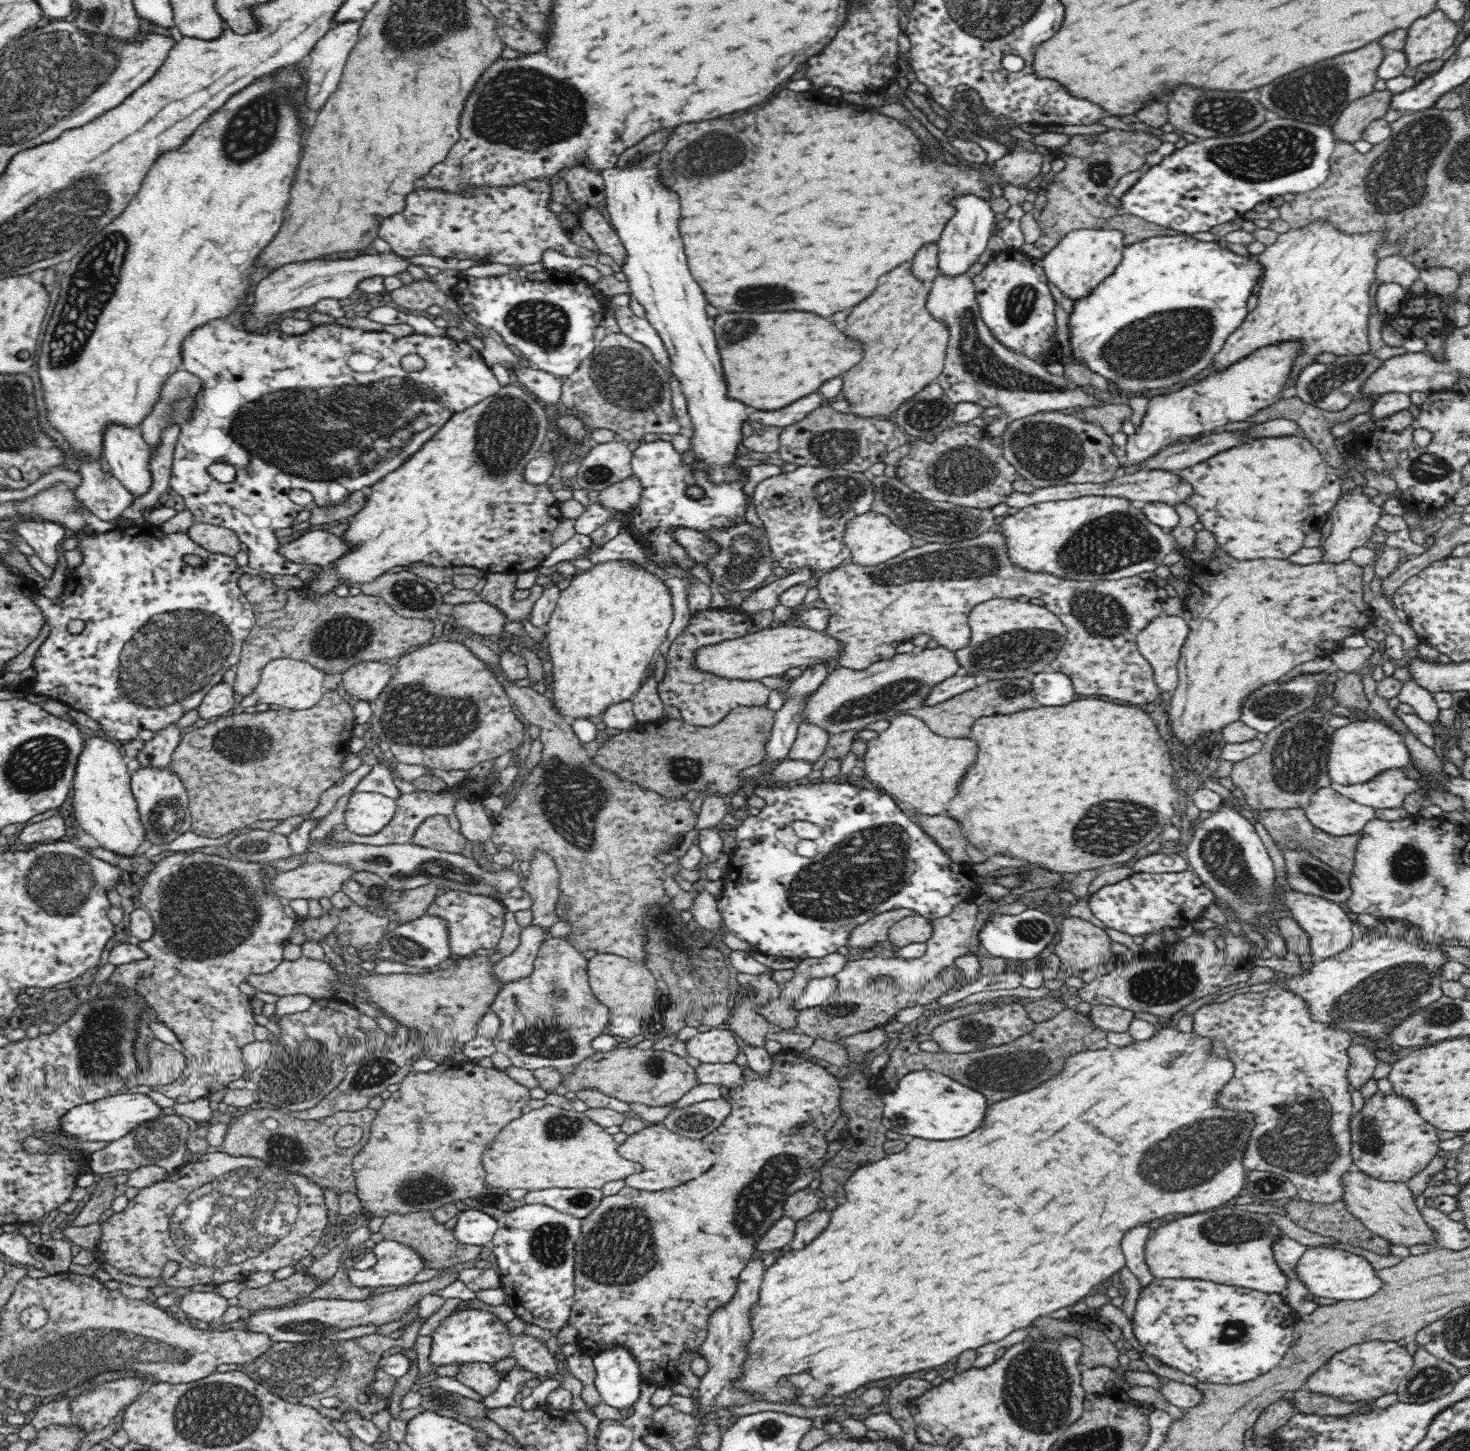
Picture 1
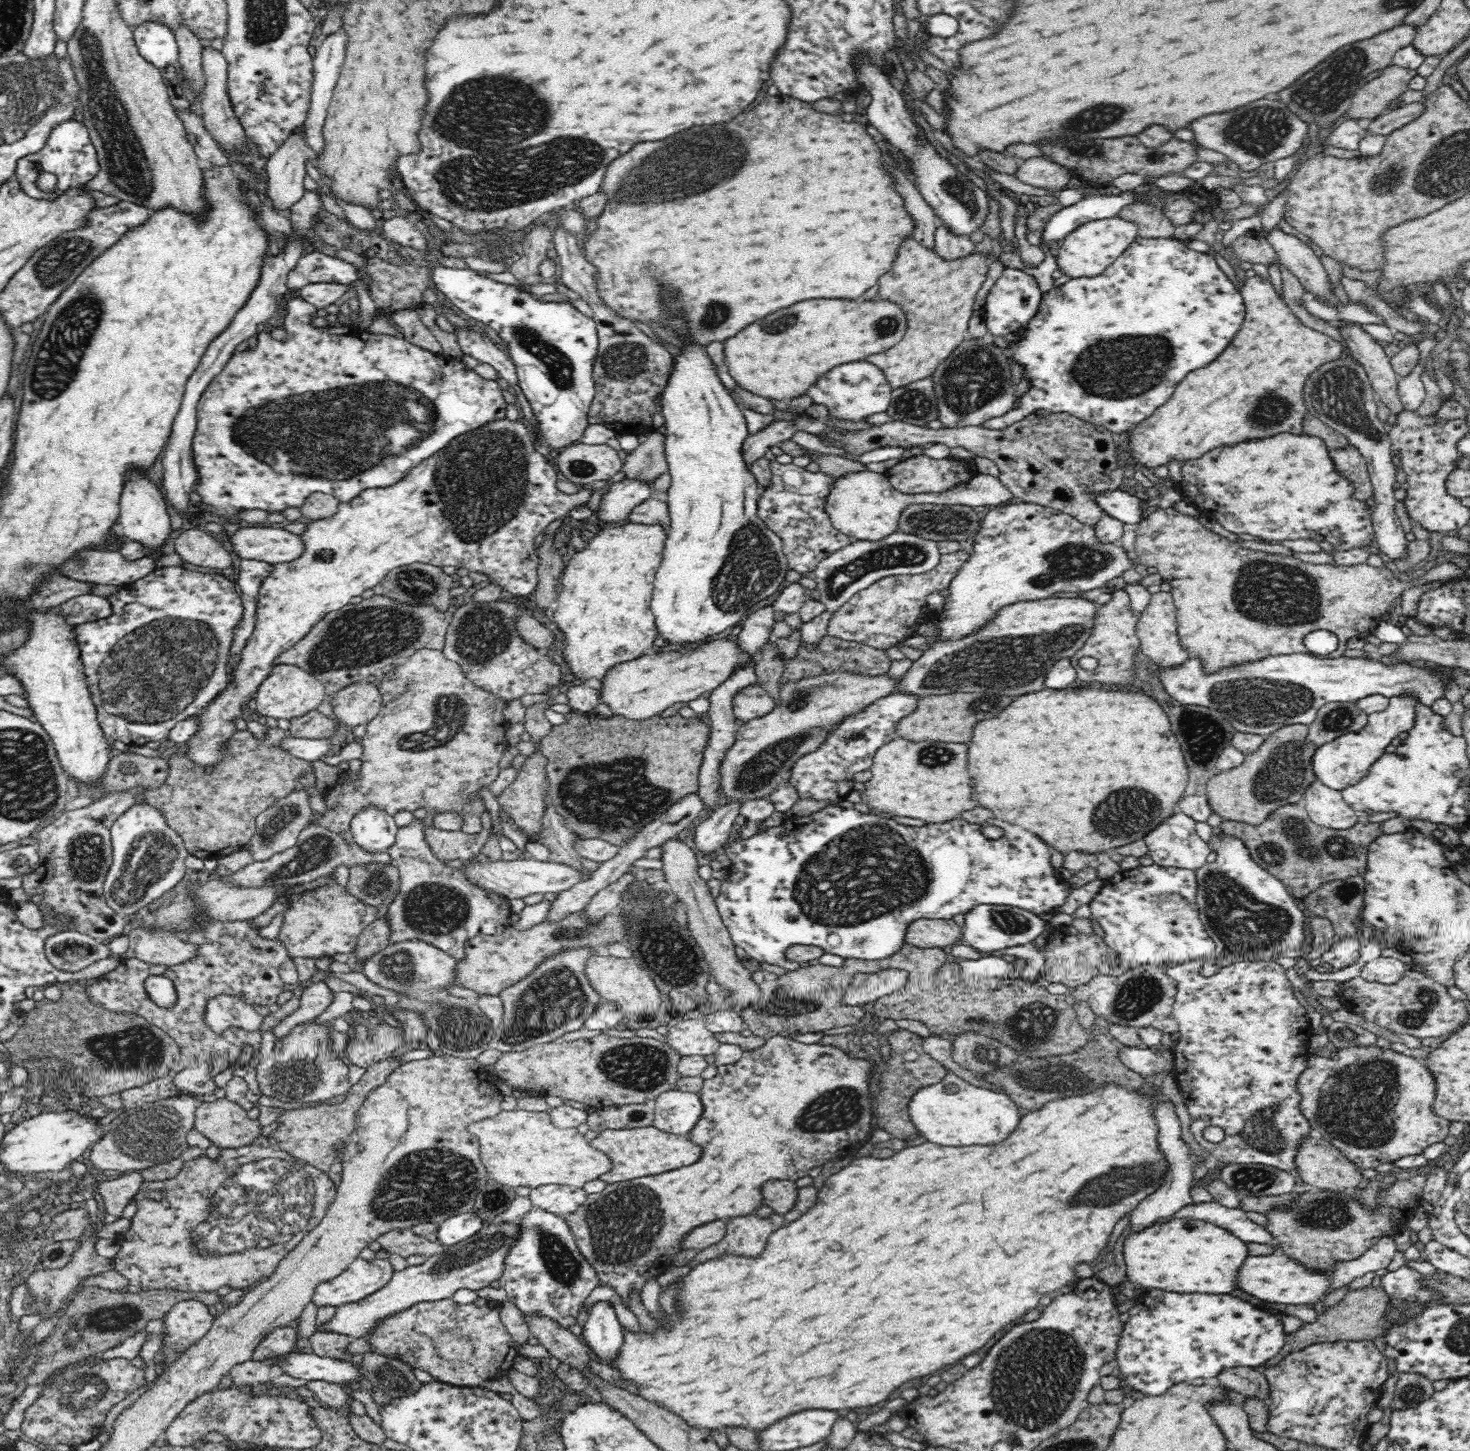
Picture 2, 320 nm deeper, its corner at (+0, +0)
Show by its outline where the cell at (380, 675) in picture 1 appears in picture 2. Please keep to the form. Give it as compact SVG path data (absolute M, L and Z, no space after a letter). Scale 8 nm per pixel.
M362 681L338 691L330 702L335 718L351 729L370 722L380 712L382 699L376 686Z

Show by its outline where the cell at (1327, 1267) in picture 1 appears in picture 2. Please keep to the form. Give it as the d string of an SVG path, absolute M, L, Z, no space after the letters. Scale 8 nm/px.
M1273 1252L1271 1255L1246 1256L1236 1274L1236 1289L1245 1292L1264 1303L1313 1304L1318 1316L1325 1314L1323 1300L1330 1286L1326 1273L1310 1271L1294 1260Z

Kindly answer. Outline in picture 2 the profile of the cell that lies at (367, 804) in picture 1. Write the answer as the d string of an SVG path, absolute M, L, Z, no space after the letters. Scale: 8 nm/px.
M368 807L352 818L349 832L356 845L366 853L381 853L394 844L398 829L393 816Z

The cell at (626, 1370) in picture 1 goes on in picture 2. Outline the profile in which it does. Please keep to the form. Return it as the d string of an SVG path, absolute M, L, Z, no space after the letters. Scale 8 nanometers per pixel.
M596 1301L589 1307L581 1336L588 1342L591 1354L598 1361L606 1363L618 1354L624 1337L610 1301Z

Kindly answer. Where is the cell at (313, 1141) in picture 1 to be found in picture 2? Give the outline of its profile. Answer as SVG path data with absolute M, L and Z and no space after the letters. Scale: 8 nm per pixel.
M226 1097L218 1098L211 1102L201 1101L194 1112L193 1128L201 1132L206 1138L212 1140L213 1144L220 1149L240 1148L241 1146L254 1143L265 1143L260 1138L260 1124L257 1120L246 1117L246 1110Z

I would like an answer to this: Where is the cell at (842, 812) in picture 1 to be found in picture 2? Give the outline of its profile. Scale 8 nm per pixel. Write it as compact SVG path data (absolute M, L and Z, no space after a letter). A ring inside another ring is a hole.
M828 805L817 812L805 817L800 817L798 820L786 819L786 821L778 827L770 828L760 834L755 834L746 840L734 840L729 842L724 848L725 852L732 864L729 868L729 877L722 881L720 888L720 896L716 898L716 905L721 915L723 924L730 933L733 944L738 946L746 953L748 958L758 961L758 963L766 962L771 965L783 967L784 952L792 944L800 944L803 946L816 946L822 948L825 954L832 954L846 958L856 958L859 960L883 960L897 954L905 946L905 936L908 932L908 926L912 922L919 919L928 920L950 920L955 915L966 914L974 906L978 905L1005 905L1016 906L1018 909L1026 910L1027 912L1038 916L1050 913L1052 910L1057 910L1069 896L1072 888L1065 885L1054 875L1056 868L1050 863L1051 853L1054 848L1046 844L1040 838L1036 838L1032 832L990 818L988 822L968 822L967 820L950 820L950 822L938 822L938 824L924 824L924 826L902 826L898 822L880 815L862 814L856 809L846 809L838 805ZM984 826L1000 826L1004 834L997 839L990 839L982 833ZM898 834L906 840L908 848L906 852L898 850Z

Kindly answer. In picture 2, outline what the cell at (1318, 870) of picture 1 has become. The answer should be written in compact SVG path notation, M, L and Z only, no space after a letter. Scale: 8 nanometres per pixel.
M1358 875L1328 882L1304 897L1302 902L1310 912L1331 922L1335 931L1333 940L1337 942L1358 935L1352 922L1361 917L1364 896L1365 881L1363 875Z

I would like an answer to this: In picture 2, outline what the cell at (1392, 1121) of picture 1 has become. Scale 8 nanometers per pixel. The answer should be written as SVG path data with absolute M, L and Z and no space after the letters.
M1376 1044L1331 1047L1330 1057L1310 1052L1306 1060L1306 1070L1300 1072L1296 1082L1296 1089L1300 1093L1298 1107L1308 1119L1313 1134L1332 1143L1332 1146L1358 1168L1374 1168L1411 1154L1421 1154L1429 1144L1444 1140L1448 1135L1449 1121L1432 1110L1436 1082L1430 1070L1418 1060L1420 1059L1410 1056L1406 1050L1382 1048Z

